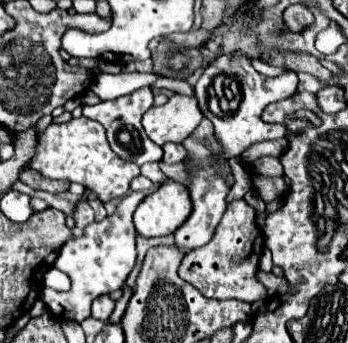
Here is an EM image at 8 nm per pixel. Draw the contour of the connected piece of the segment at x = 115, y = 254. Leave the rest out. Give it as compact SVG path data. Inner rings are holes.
M130 191L116 207L116 211L112 215L108 215L104 221L100 223L92 223L88 225L84 231L84 237L76 237L70 239L54 267L64 271L70 281L72 287L66 293L50 293L50 291L42 291L42 301L46 303L48 311L60 319L68 319L68 321L84 321L90 317L90 305L96 297L110 293L114 289L122 289L124 281L128 279L130 271L136 265L136 229L132 223L132 215L136 211L136 207L142 203L142 199L146 199L148 191Z

